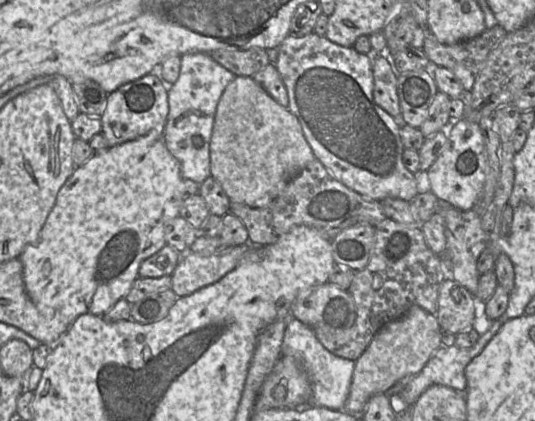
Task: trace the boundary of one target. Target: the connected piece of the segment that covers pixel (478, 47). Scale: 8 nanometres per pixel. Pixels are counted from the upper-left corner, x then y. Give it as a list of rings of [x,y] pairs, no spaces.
[[[497,24],[473,39],[443,44],[428,33],[423,51],[431,65],[451,70],[464,90],[471,91],[489,53],[506,34],[504,28]]]

